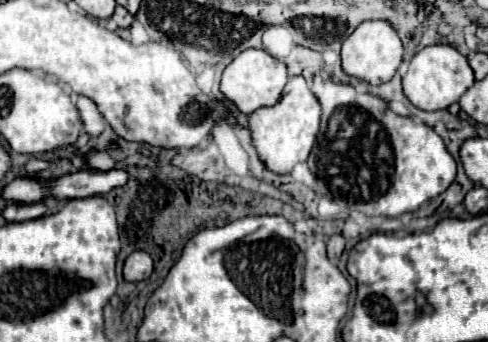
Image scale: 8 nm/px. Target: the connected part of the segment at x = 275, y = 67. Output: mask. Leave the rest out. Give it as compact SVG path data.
M249 48L245 52L241 52L223 72L221 78L221 92L225 94L227 100L231 100L243 114L251 114L261 106L273 106L279 102L281 92L285 88L289 80L287 74L287 66L273 58L271 54L267 54L265 50L255 50Z

